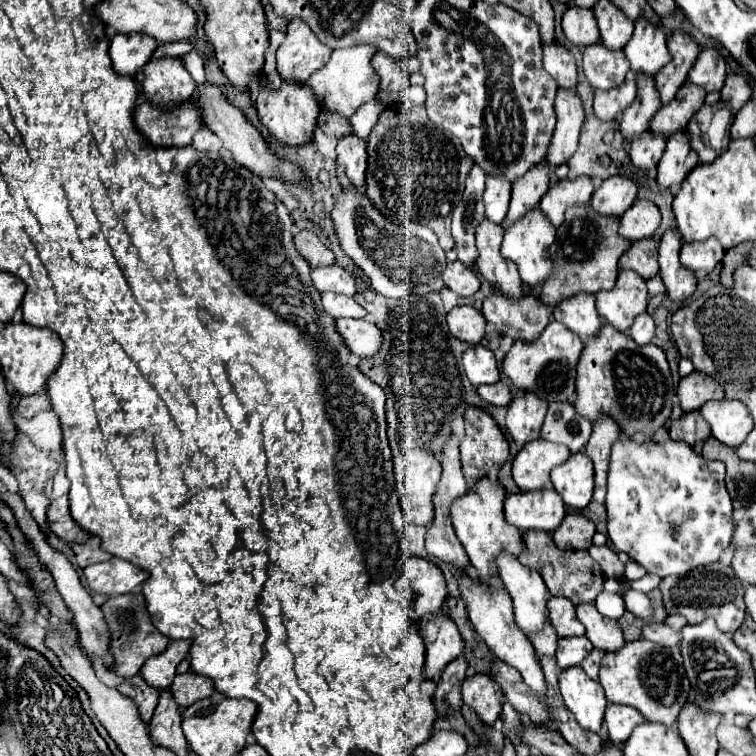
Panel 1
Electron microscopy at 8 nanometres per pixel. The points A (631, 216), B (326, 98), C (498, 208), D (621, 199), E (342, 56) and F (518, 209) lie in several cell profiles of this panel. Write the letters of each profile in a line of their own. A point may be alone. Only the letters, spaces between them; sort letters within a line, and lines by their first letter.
A
B E
C
D
F

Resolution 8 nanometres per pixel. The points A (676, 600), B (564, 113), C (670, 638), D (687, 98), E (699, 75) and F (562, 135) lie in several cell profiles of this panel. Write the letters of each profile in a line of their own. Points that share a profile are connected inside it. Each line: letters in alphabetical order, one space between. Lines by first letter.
A
B F
C
D
E

